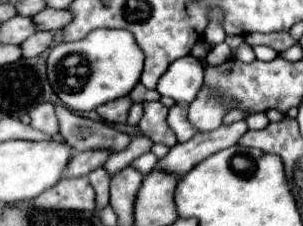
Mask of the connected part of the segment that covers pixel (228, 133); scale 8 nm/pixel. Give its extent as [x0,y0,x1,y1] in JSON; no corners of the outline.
[159,121,247,175]

